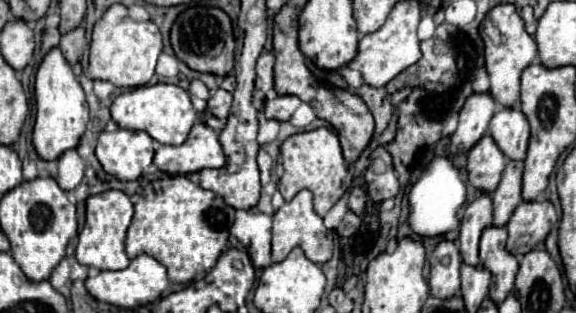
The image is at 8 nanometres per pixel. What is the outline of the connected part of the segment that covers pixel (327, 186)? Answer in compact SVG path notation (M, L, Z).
M319 127L313 131L301 131L291 135L281 145L281 163L283 163L283 177L279 179L279 191L285 197L285 201L293 199L301 189L309 189L313 193L315 211L323 217L347 191L345 179L349 175L347 161L341 153L339 137L333 129Z

